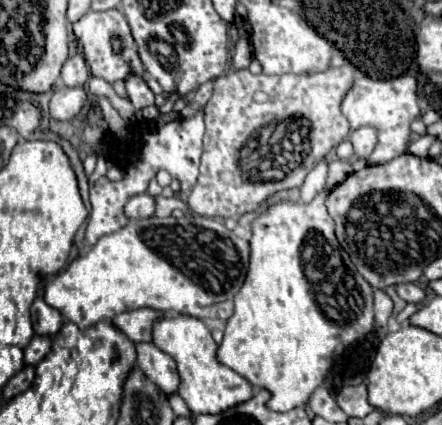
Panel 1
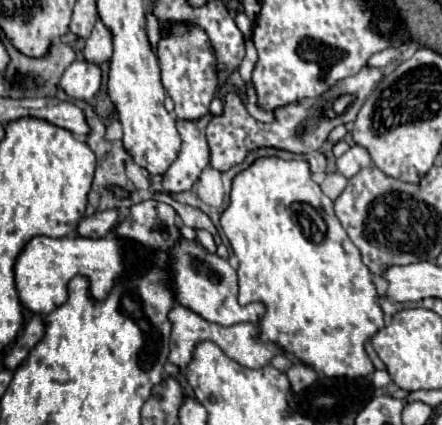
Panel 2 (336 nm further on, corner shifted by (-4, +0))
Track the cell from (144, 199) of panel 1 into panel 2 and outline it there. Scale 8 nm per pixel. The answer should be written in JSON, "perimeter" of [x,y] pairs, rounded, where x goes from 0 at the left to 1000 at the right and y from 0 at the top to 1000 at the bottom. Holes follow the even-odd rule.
{"perimeter":[[[235,494],[217,499],[204,513],[186,513],[176,527],[176,551],[199,555],[199,560],[235,560],[253,551],[253,541],[271,527],[271,499],[258,494]]]}

